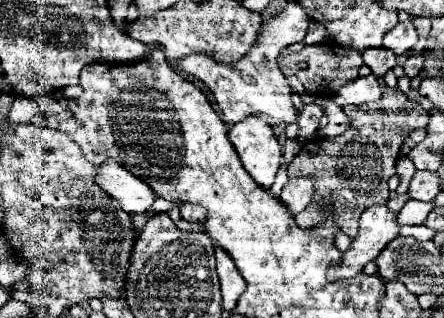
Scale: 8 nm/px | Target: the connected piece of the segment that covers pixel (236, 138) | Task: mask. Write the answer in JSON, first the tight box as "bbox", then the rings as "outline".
{"bbox":[228,115,282,189],"outline":[[[250,115],[244,121],[232,125],[228,139],[252,179],[256,179],[256,183],[264,189],[270,189],[282,157],[282,147],[272,131],[272,125],[268,125],[258,115]]]}

